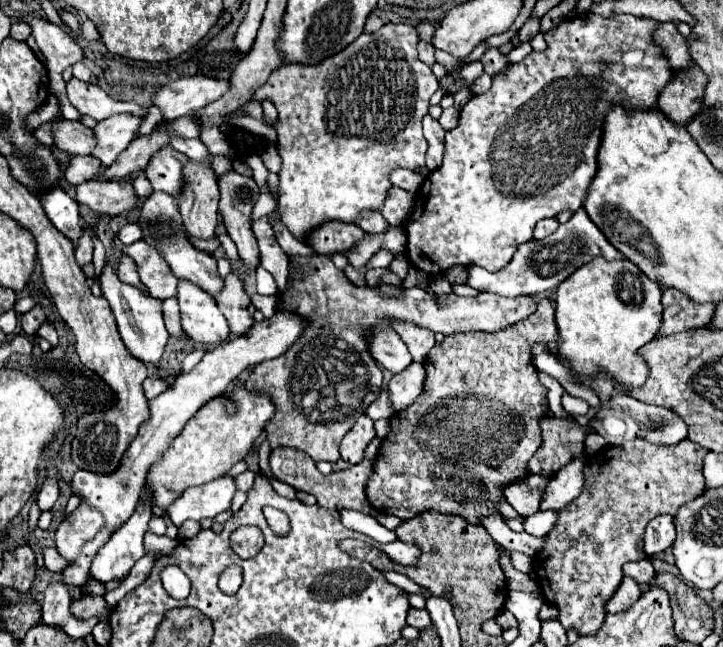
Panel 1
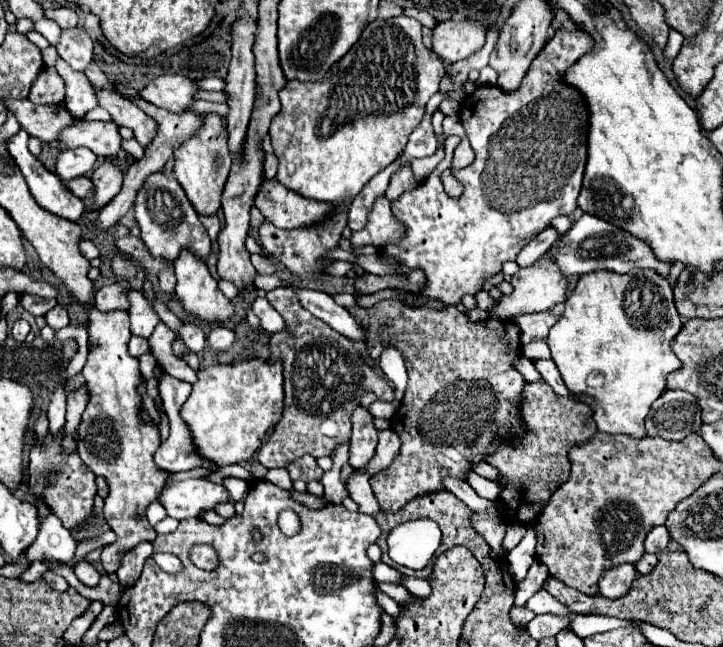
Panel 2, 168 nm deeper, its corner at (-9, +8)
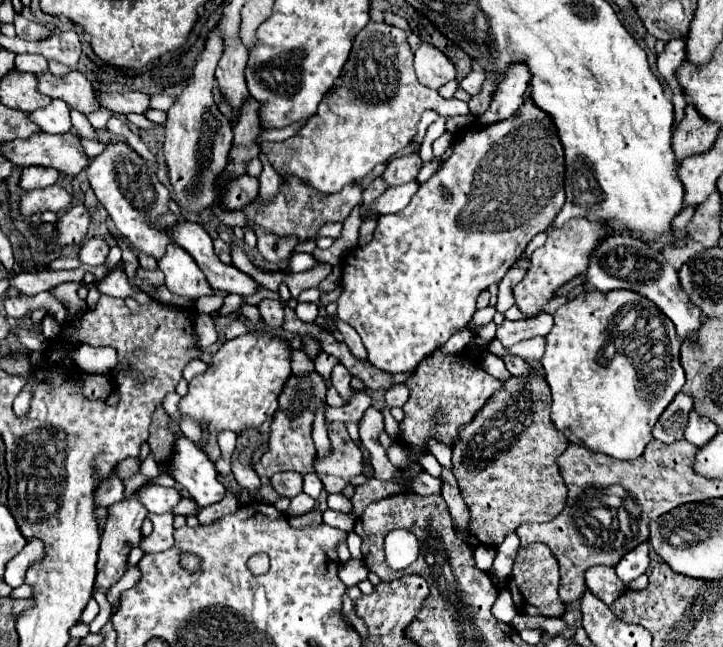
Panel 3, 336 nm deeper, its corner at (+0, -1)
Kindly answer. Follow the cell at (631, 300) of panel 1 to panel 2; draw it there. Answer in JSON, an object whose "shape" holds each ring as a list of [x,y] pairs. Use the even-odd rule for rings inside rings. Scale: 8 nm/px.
{"shape":[[[636,269],[636,271],[630,271],[626,275],[614,275],[614,271],[592,271],[590,275],[582,275],[576,283],[576,287],[572,289],[572,293],[568,295],[566,299],[566,311],[562,315],[562,319],[550,329],[550,335],[548,335],[548,347],[552,351],[552,359],[566,383],[566,387],[572,391],[572,393],[582,393],[582,395],[590,395],[592,397],[592,403],[590,407],[594,409],[594,421],[598,425],[598,431],[600,433],[626,433],[626,435],[634,435],[634,437],[644,437],[644,419],[650,411],[650,405],[658,399],[658,395],[662,395],[662,391],[666,389],[666,377],[670,371],[676,371],[682,363],[680,359],[670,351],[670,341],[678,335],[682,327],[682,321],[680,321],[680,315],[674,307],[674,295],[672,295],[672,285],[668,283],[668,279],[662,279],[662,275],[658,275],[656,271],[650,271],[650,269]]]}

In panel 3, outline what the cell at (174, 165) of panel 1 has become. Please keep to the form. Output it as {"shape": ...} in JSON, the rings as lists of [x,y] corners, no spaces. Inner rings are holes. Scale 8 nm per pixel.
{"shape":[[[47,70],[47,72],[39,72],[35,76],[37,76],[37,90],[41,94],[47,94],[51,98],[61,98],[71,108],[77,108],[83,114],[91,114],[91,112],[99,110],[91,82],[81,72],[73,70],[65,76],[55,76]]]}

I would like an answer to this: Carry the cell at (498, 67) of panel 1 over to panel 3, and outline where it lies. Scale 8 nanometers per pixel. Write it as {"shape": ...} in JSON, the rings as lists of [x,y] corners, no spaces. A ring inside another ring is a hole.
{"shape":[[[513,64],[505,72],[505,80],[501,80],[501,88],[485,114],[477,118],[479,124],[495,124],[513,116],[521,104],[525,102],[525,92],[529,86],[529,72],[525,64]]]}

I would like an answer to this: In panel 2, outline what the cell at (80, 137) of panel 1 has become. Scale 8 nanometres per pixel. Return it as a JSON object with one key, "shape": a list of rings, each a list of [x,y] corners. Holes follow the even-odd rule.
{"shape":[[[6,101],[6,107],[14,111],[20,125],[44,143],[58,141],[58,131],[64,131],[74,121],[64,105],[34,105],[26,101]]]}

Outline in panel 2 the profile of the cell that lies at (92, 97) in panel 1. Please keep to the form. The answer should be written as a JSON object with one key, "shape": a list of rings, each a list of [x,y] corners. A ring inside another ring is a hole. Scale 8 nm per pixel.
{"shape":[[[66,61],[56,63],[56,71],[60,77],[66,81],[66,109],[74,119],[82,119],[84,113],[92,111],[98,107],[98,97],[96,97],[96,87],[88,81],[84,73],[74,71]]]}

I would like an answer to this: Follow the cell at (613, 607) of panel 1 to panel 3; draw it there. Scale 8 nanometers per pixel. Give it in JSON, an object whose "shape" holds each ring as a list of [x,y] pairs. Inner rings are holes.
{"shape":[[[593,566],[593,568],[589,568],[585,572],[585,582],[587,582],[587,588],[599,600],[603,600],[607,606],[611,606],[627,590],[627,586],[621,584],[615,568],[609,568],[609,566]]]}

